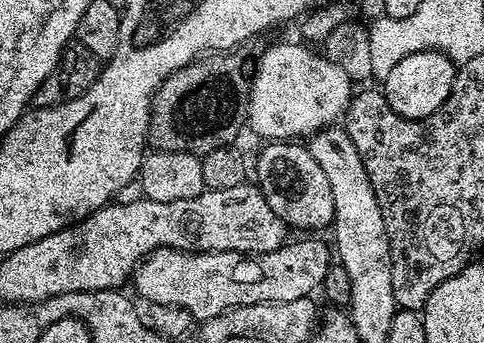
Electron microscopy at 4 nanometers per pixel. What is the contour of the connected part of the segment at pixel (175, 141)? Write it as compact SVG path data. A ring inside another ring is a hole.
M233 49L223 53L208 53L199 59L195 59L193 63L188 63L184 67L179 67L173 75L166 77L166 81L162 81L162 85L156 90L152 96L152 116L150 117L150 125L148 126L148 143L157 151L185 151L191 155L204 156L211 150L218 149L220 146L235 144L236 138L240 135L240 130L245 130L248 121L248 90L252 87L252 76L254 74L253 60L248 60L246 56L239 55L239 50Z

